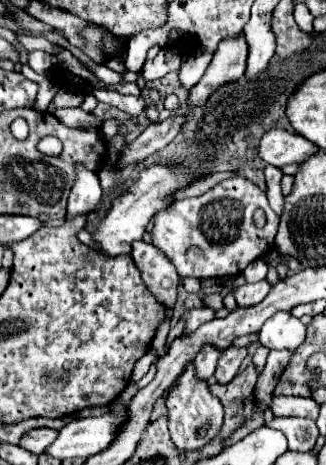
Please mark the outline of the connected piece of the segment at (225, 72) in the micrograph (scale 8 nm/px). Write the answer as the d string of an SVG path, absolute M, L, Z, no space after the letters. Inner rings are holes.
M239 35L237 39L221 41L205 75L189 93L189 99L187 99L189 111L193 111L193 107L201 107L207 95L217 91L217 87L223 87L225 83L233 83L241 79L245 73L245 61L247 61L247 47L245 47L243 35Z

